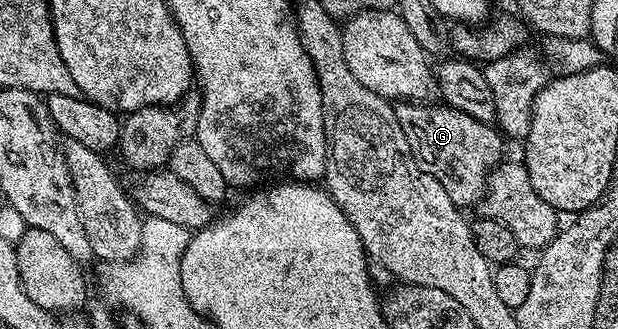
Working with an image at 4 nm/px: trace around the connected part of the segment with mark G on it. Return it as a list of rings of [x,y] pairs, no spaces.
[[[399,101],[394,106],[396,120],[404,128],[404,136],[414,153],[419,168],[428,172],[452,196],[459,208],[481,203],[486,193],[486,182],[499,162],[503,161],[504,138],[491,123],[481,122],[468,112],[460,112],[445,104],[423,104]]]

